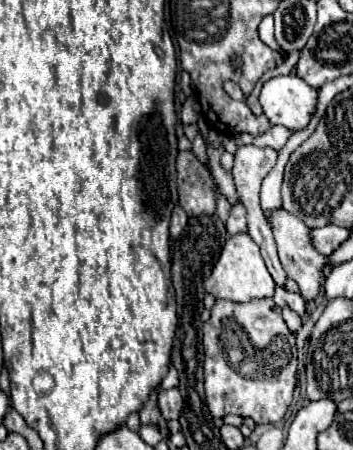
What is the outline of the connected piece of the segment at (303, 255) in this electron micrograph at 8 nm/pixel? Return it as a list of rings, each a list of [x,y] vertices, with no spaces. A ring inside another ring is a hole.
[[[283,208],[277,210],[271,216],[271,228],[275,234],[275,242],[277,242],[277,252],[279,252],[279,260],[287,272],[287,276],[291,280],[295,280],[301,288],[301,296],[309,302],[313,298],[319,296],[321,292],[321,282],[323,282],[323,268],[327,264],[327,258],[319,252],[315,252],[315,248],[311,248],[311,238],[309,238],[309,228],[293,214],[285,212]]]

